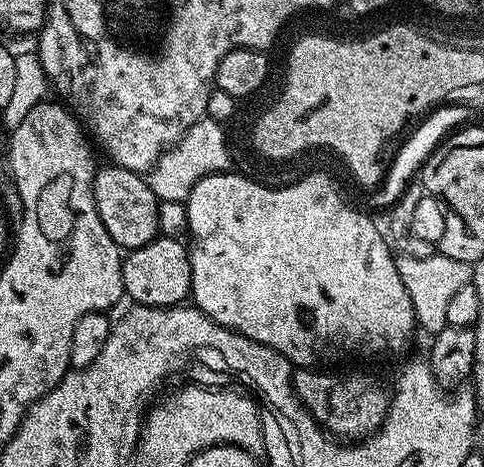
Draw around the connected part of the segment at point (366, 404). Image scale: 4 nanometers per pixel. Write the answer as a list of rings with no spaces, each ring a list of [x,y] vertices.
[[[297,369],[293,391],[316,423],[341,441],[360,441],[375,435],[389,412],[390,392],[373,375],[336,375],[333,369]]]

